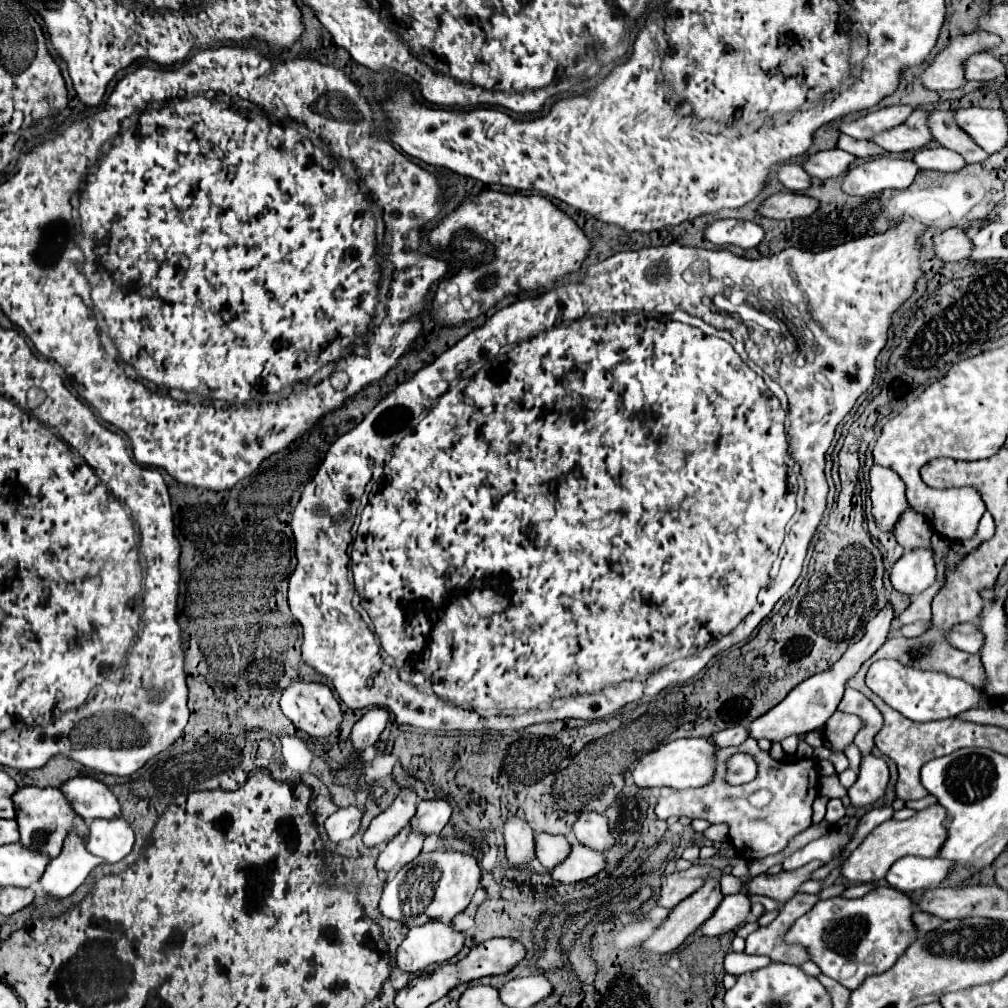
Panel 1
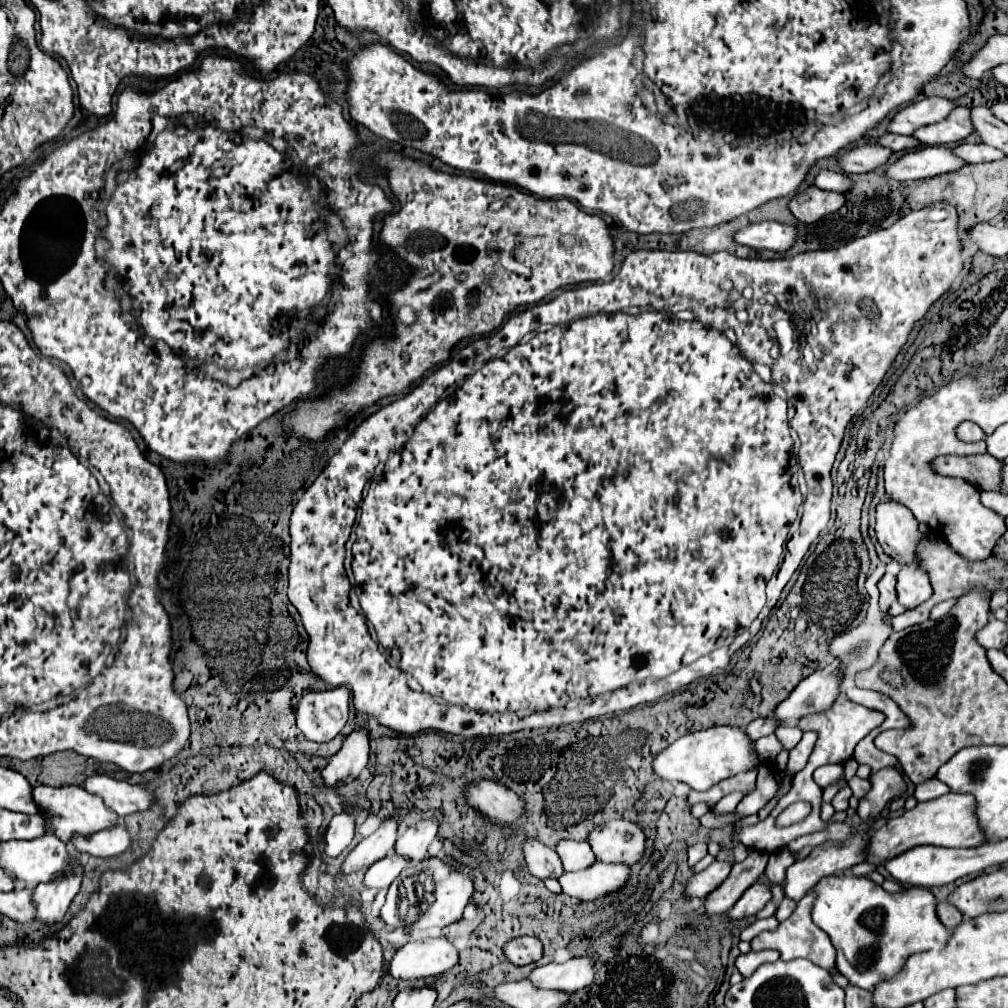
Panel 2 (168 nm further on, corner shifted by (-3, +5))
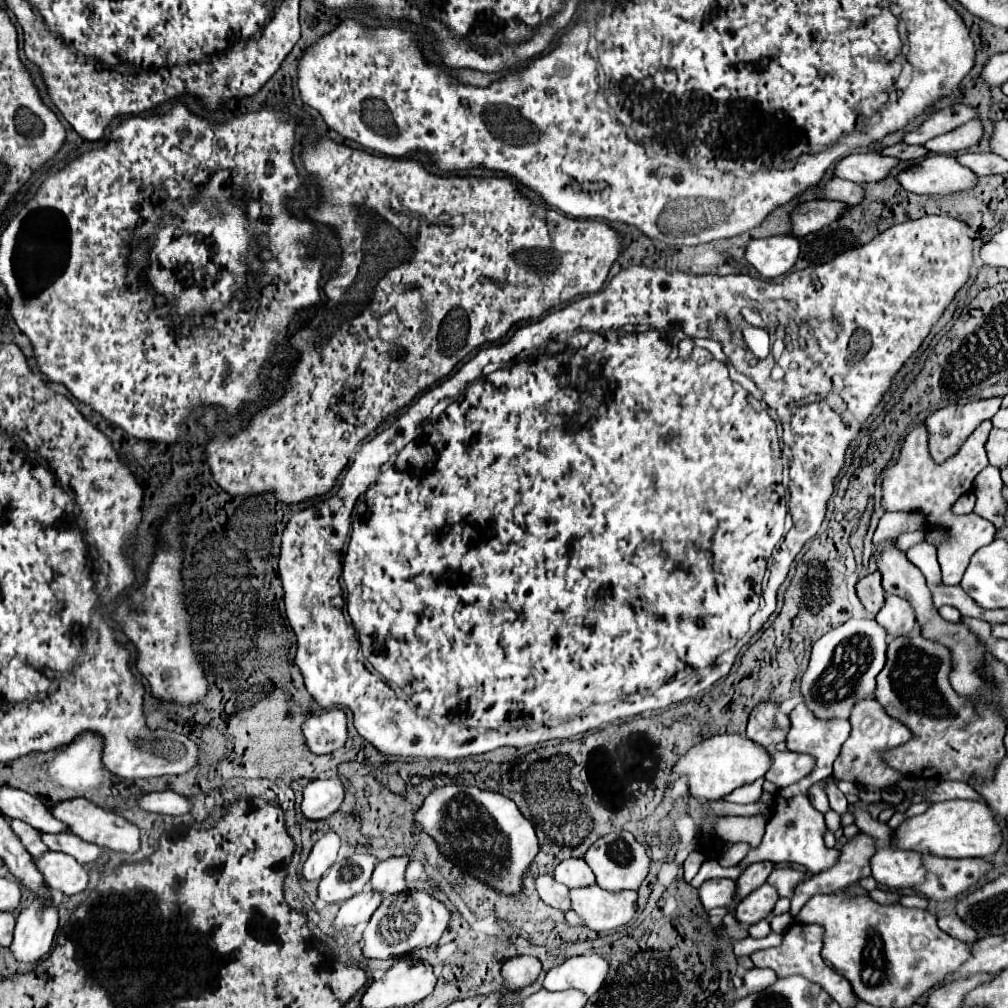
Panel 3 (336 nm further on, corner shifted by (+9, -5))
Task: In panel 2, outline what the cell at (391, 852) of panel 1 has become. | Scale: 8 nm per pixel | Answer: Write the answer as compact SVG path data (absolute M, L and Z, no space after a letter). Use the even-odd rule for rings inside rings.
M393 851L391 855L375 861L369 867L369 871L365 873L365 885L377 891L383 887L389 887L407 865L409 865L409 859L403 859L401 855L395 855Z

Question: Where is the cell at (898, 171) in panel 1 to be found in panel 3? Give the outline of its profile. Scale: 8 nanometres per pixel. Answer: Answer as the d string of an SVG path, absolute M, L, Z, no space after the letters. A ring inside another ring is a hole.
M929 155L921 163L901 171L897 179L903 189L917 195L947 195L977 185L977 175L949 155Z

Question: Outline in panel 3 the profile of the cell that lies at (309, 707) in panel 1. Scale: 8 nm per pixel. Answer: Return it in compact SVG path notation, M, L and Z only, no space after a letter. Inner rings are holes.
M341 709L313 713L303 723L303 735L313 753L333 753L347 741L347 715Z

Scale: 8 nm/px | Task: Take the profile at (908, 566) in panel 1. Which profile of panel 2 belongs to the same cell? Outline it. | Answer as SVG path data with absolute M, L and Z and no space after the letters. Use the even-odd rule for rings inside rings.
M919 563L903 565L897 575L897 599L907 609L917 607L919 603L931 597L929 575L919 567Z

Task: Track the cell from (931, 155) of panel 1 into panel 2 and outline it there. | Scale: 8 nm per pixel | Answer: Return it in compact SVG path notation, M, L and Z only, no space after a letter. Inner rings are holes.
M961 143L953 151L965 163L985 163L985 161L995 161L995 159L1003 159L1005 157L999 149L989 147L989 145L967 145L967 143Z

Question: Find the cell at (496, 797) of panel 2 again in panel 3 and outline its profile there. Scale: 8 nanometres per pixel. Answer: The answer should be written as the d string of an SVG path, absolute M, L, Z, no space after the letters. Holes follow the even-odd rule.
M445 785L433 789L417 809L413 823L417 829L433 837L439 851L451 859L455 867L505 895L521 893L523 875L539 853L535 827L521 815L517 805L501 793L477 787Z

